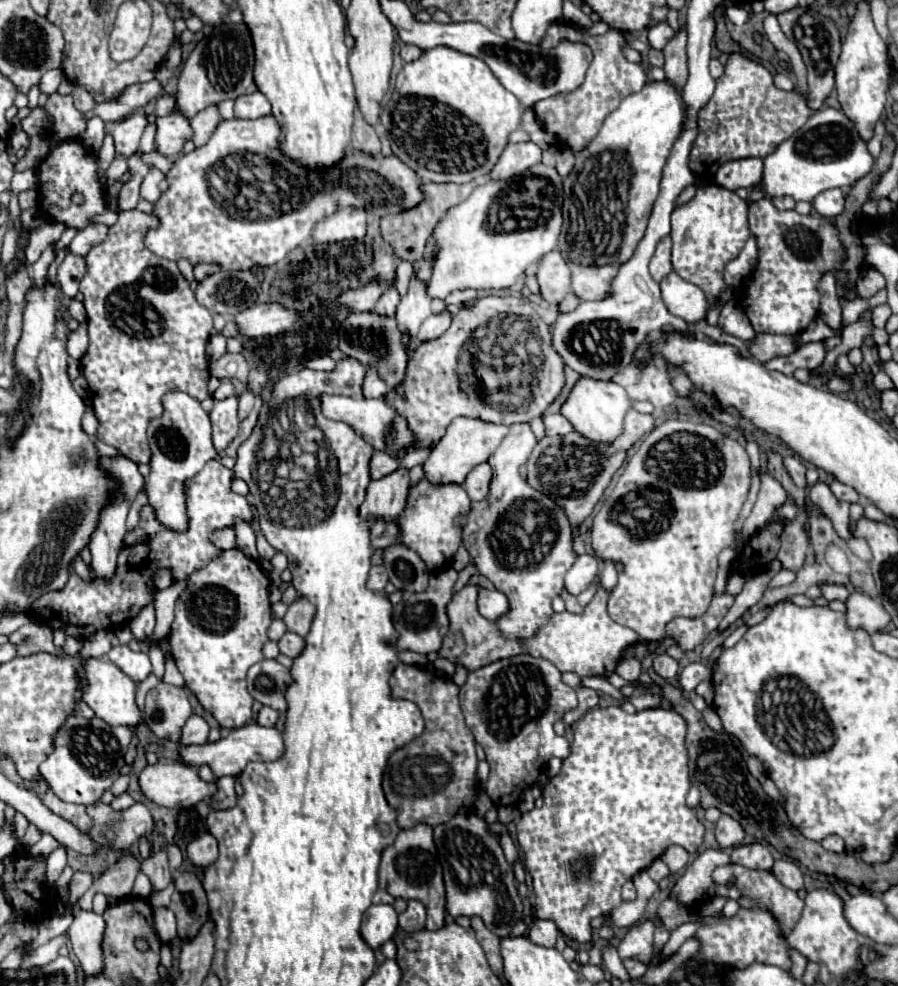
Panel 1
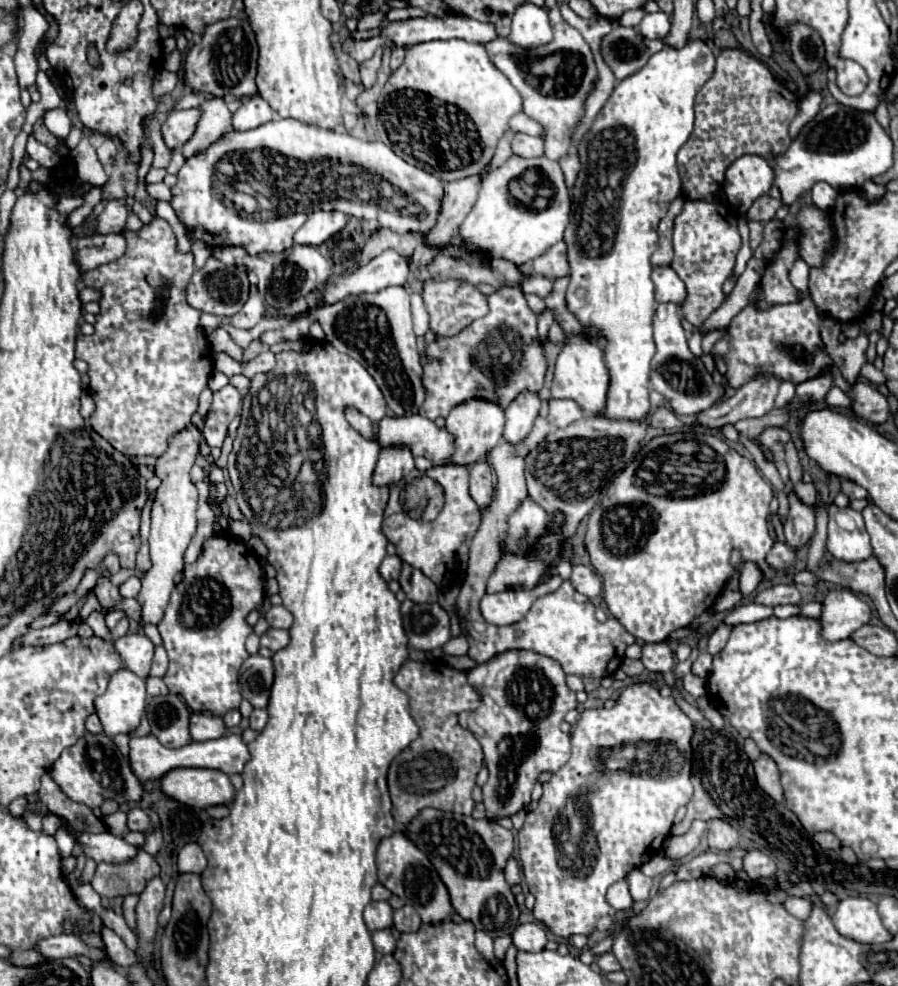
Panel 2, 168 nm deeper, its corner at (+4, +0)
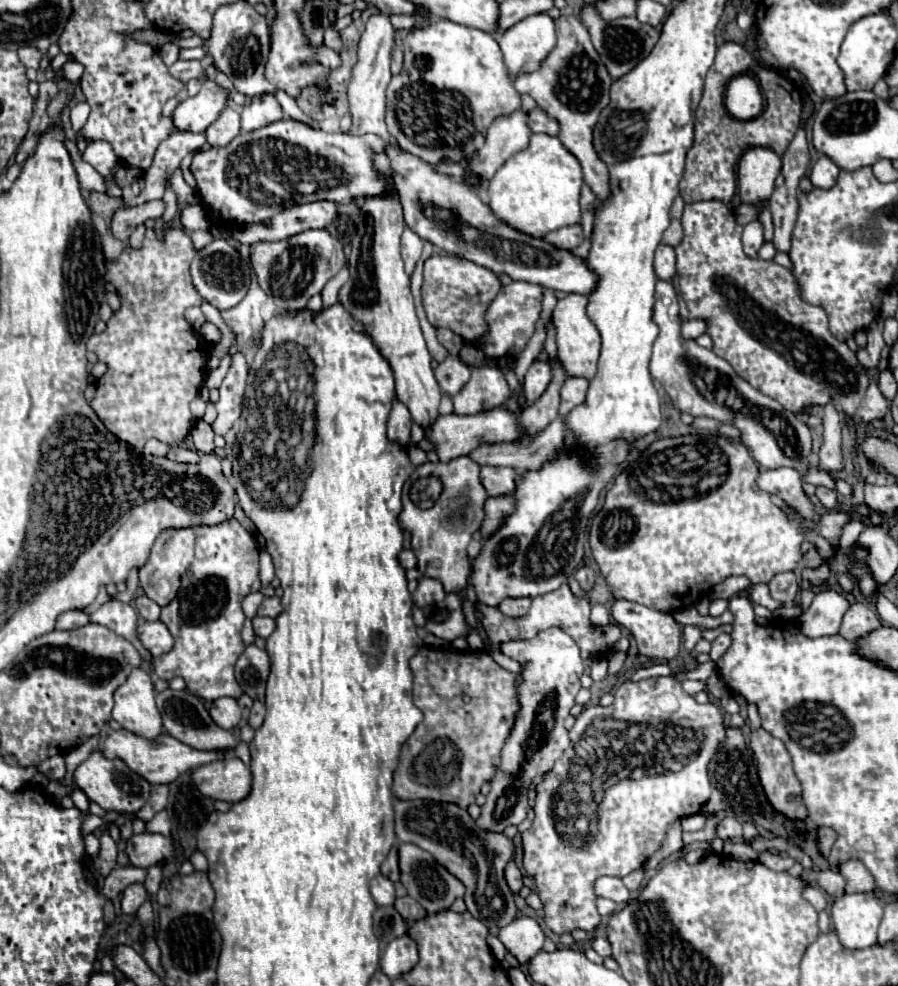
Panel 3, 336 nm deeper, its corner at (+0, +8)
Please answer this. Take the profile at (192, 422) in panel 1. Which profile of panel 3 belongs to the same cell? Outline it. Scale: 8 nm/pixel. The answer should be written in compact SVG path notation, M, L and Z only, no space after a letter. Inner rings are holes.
M166 529L154 543L150 561L140 569L140 585L146 591L146 595L156 601L158 605L168 605L178 589L180 589L180 577L184 571L188 571L192 559L194 559L194 529Z

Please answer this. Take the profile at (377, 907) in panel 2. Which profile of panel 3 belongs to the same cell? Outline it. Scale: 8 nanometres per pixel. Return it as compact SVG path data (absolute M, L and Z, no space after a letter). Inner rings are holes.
M376 875L370 883L370 891L372 891L372 897L378 905L392 905L394 903L394 883L384 877L384 875Z

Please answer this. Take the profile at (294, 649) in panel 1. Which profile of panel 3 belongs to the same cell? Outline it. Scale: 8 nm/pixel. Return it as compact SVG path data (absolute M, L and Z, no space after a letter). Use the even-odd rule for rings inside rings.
M254 617L252 625L254 625L254 633L264 639L270 637L270 633L276 629L276 623L272 617Z

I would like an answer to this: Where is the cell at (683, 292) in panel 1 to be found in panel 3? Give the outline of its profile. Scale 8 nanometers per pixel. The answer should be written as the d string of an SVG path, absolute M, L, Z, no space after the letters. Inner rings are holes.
M660 243L656 249L656 257L654 257L654 271L660 279L664 281L672 281L674 273L676 273L676 255L674 249Z

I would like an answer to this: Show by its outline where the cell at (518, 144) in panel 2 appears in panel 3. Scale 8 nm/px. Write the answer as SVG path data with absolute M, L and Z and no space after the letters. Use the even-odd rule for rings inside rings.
M534 107L528 113L528 125L530 125L532 133L558 135L558 131L560 131L560 125L556 123L556 119L552 119L550 115L544 115L544 111L540 111L540 107Z

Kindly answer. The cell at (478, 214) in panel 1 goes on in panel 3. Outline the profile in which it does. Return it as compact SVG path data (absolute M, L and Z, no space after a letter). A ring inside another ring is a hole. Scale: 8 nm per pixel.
M536 133L528 149L512 155L488 185L488 199L492 211L514 229L544 237L546 233L574 225L580 221L580 189L584 173L580 161L560 143L558 137Z

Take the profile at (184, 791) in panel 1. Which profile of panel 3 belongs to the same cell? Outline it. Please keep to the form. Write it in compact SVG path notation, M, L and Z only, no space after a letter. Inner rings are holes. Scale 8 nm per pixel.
M226 755L224 759L216 759L212 763L198 767L194 771L194 783L200 789L200 793L210 797L210 799L220 799L220 801L226 801L226 803L238 803L252 789L252 773L236 755Z

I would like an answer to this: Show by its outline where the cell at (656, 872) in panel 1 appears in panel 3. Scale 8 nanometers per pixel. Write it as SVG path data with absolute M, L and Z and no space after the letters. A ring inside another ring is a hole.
M636 869L636 871L632 871L630 875L626 875L626 877L622 879L622 883L624 883L630 891L634 891L634 889L638 889L638 887L640 887L642 877L644 877L644 871L642 871L642 869Z

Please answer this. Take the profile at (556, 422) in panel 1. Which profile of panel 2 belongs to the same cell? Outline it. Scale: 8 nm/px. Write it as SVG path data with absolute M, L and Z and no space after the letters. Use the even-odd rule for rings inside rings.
M550 399L548 405L548 423L552 427L568 427L570 423L578 421L584 417L584 413L580 411L580 407L574 401L562 401L562 399Z

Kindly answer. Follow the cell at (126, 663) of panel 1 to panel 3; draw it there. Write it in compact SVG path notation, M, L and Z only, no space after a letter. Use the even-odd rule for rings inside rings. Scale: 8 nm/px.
M158 619L158 621L142 621L138 627L138 635L142 645L152 653L152 657L158 657L166 651L172 649L174 639L168 631L168 627Z

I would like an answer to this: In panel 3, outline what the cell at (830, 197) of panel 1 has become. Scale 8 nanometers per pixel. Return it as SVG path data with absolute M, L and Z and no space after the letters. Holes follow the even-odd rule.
M822 155L822 157L816 161L816 165L812 167L810 179L812 179L812 185L822 187L822 189L830 189L830 187L836 183L838 173L840 173L840 169L832 163L832 159L828 159L826 155Z

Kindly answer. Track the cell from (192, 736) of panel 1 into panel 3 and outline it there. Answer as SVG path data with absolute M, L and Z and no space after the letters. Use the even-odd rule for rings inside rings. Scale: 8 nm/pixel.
M220 697L212 703L210 715L222 729L234 729L240 723L240 707L232 697Z

